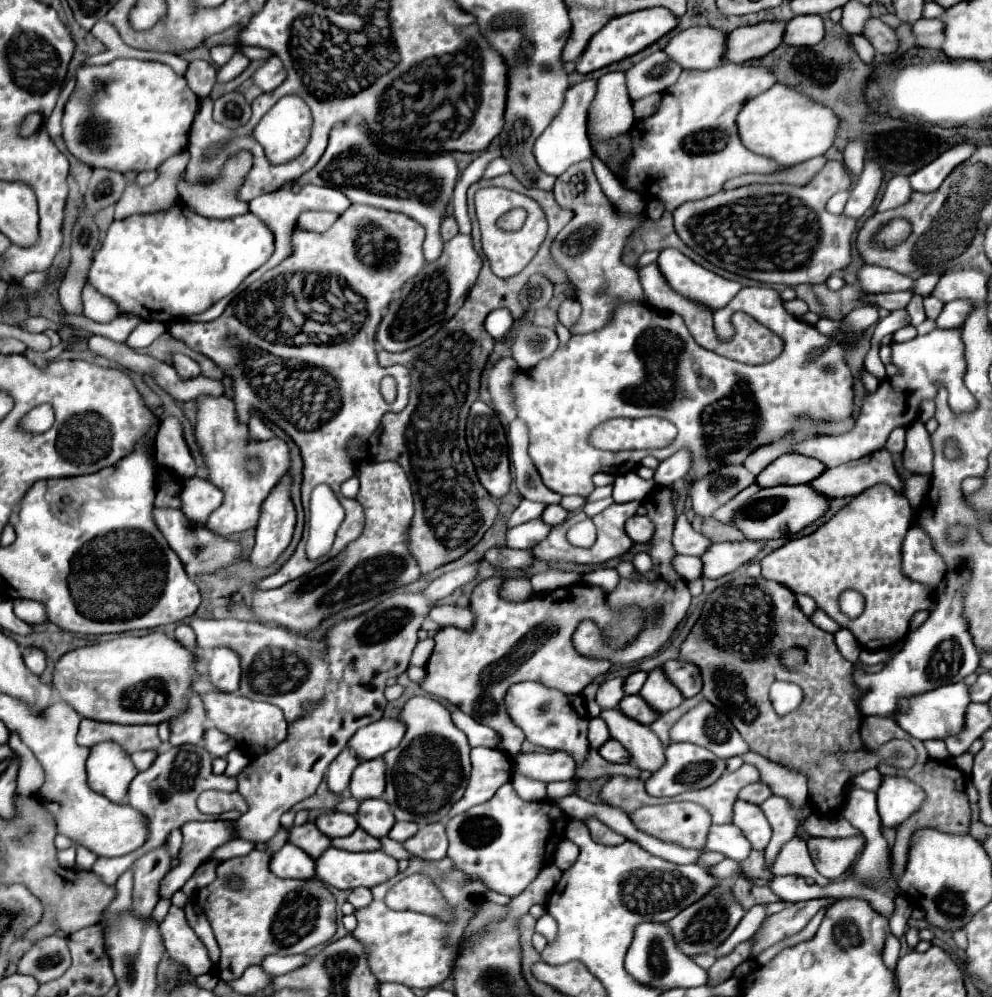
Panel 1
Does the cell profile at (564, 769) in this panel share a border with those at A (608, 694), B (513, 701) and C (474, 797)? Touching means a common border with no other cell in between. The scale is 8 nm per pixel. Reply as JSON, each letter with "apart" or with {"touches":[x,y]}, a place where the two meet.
{"A":"apart","B":{"touches":[567,752]},"C":{"touches":[511,767]}}

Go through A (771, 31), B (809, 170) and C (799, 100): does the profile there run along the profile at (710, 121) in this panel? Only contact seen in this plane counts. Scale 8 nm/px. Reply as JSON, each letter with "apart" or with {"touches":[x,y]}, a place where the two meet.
{"A":{"touches":[734,62]},"B":{"touches":[760,173]},"C":{"touches":[748,146]}}

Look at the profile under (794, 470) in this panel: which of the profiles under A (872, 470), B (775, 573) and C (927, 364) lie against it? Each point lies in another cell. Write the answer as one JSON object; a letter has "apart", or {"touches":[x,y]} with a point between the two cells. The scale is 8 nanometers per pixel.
{"A":{"touches":[818,476]},"B":"apart","C":{"touches":[812,457]}}

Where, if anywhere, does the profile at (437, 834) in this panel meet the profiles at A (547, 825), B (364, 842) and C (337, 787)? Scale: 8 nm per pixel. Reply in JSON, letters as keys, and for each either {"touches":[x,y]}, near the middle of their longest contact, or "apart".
{"A":{"touches":[446,839]},"B":"apart","C":"apart"}

